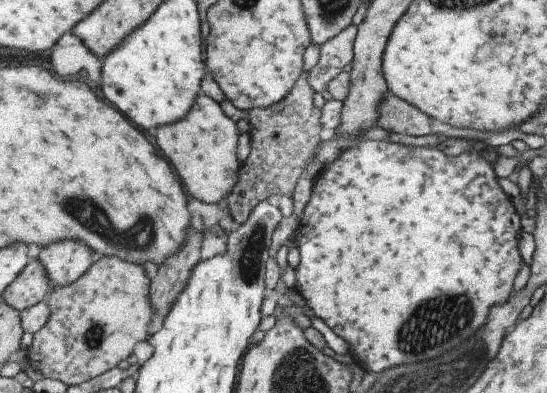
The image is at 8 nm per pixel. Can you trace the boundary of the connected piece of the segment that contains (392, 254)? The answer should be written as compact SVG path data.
M361 140L358 144L355 144L346 152L342 153L342 156L338 157L338 160L334 161L334 164L327 168L322 177L316 181L313 187L313 193L310 195L310 200L305 206L304 214L299 220L299 227L297 229L298 235L298 249L300 253L300 263L295 269L296 275L296 292L301 295L307 306L315 313L315 315L322 319L322 321L330 327L330 329L349 345L349 352L353 354L353 361L362 365L366 372L373 372L378 374L386 369L395 367L395 365L411 365L415 361L427 361L427 359L435 359L439 357L441 353L447 353L451 349L455 349L457 345L461 345L463 341L467 341L475 329L479 329L483 323L485 323L485 317L487 317L487 311L491 305L501 305L503 301L507 301L509 293L511 293L511 283L521 267L521 257L519 257L519 251L517 251L517 238L521 233L521 217L517 214L515 207L513 206L510 198L501 190L499 185L495 181L495 174L493 174L493 167L491 167L483 158L476 155L476 151L462 152L457 156L448 157L444 155L437 148L420 148L412 146L404 146L400 144L392 144L385 140Z

